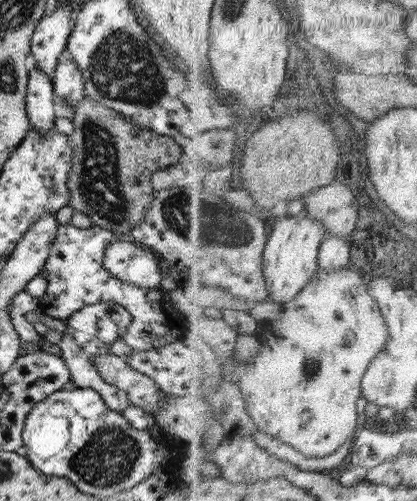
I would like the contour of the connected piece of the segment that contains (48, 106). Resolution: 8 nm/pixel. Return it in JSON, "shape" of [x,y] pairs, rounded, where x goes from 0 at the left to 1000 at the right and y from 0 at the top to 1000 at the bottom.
{"shape":[[[72,130],[60,180],[60,226],[72,257],[82,253],[94,265],[125,257],[134,236],[129,212],[122,154]]]}

